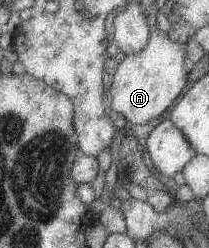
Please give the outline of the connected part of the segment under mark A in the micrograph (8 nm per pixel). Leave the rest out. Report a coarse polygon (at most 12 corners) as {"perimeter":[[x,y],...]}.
{"perimeter":[[156,26],[106,82],[108,110],[146,124],[179,98],[184,45]]}

